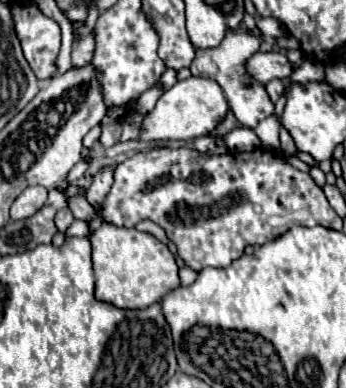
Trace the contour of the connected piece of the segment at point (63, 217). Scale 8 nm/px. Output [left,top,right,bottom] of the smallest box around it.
[55,208,75,232]

